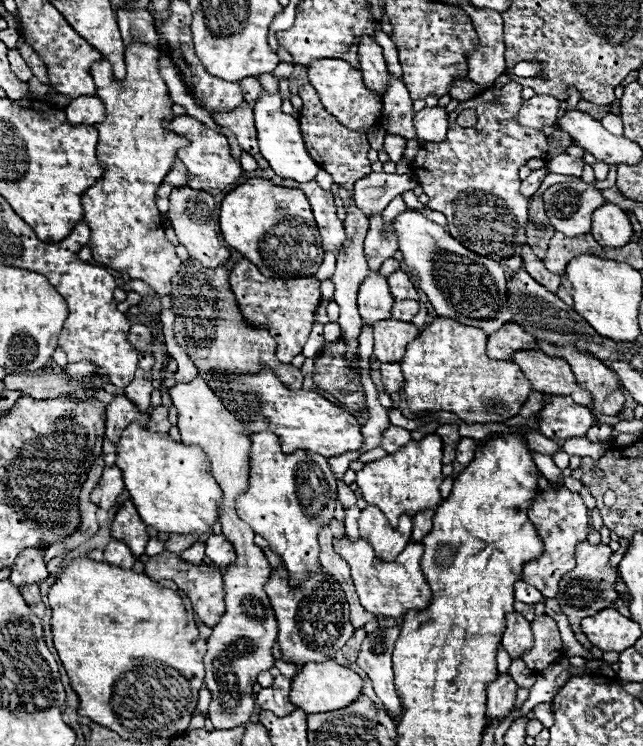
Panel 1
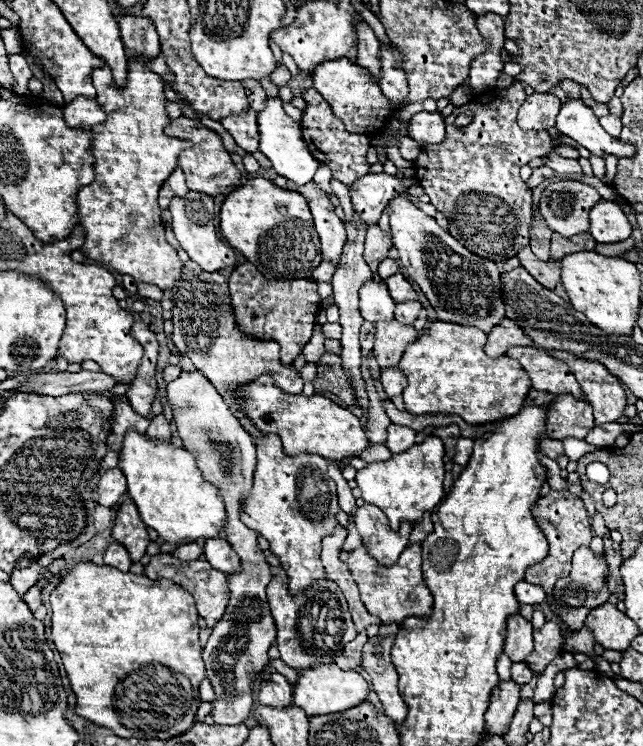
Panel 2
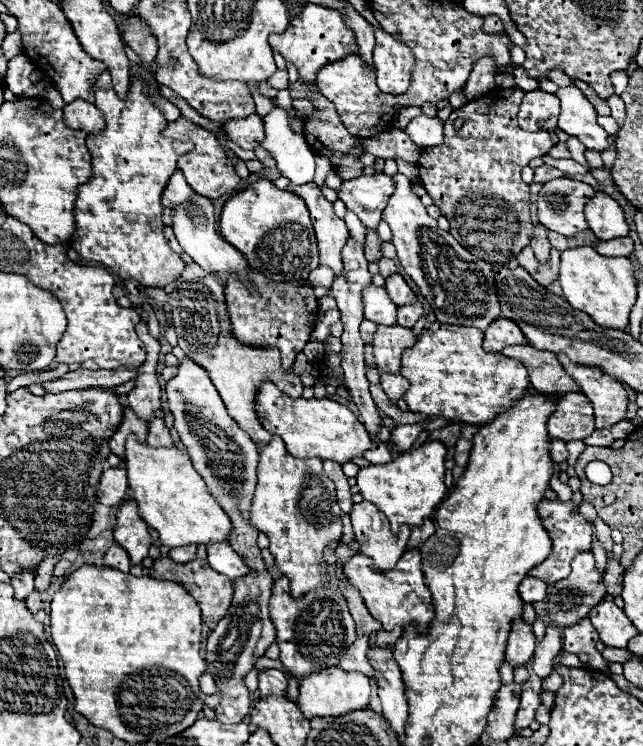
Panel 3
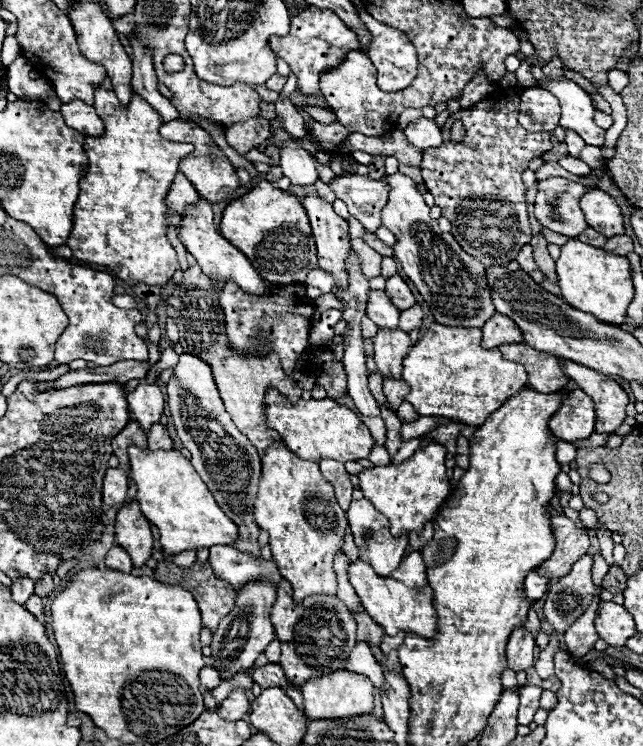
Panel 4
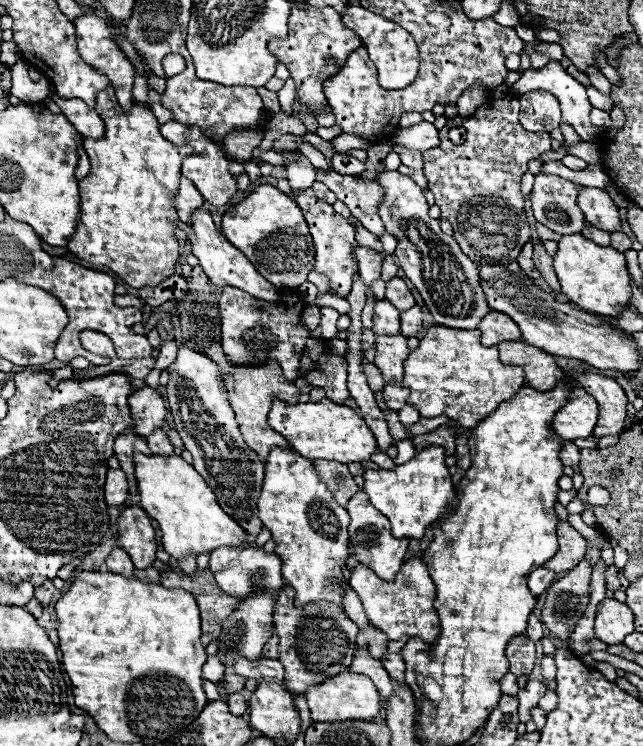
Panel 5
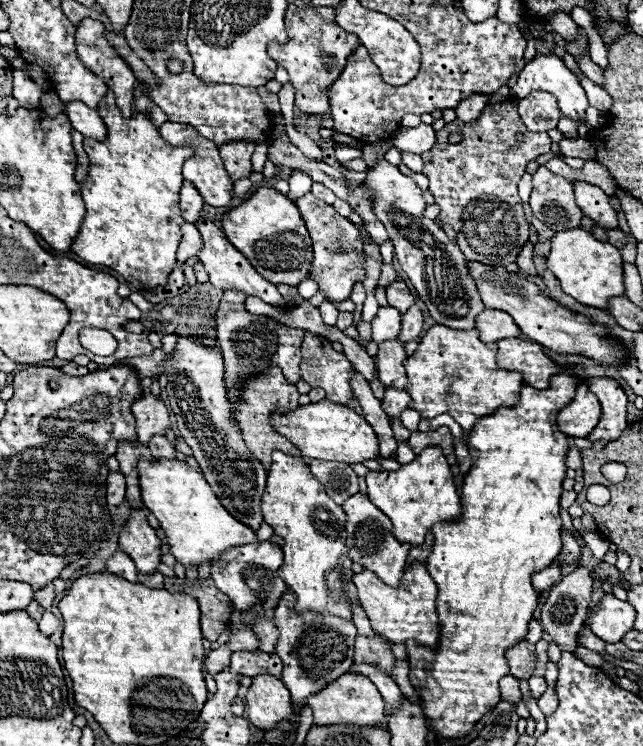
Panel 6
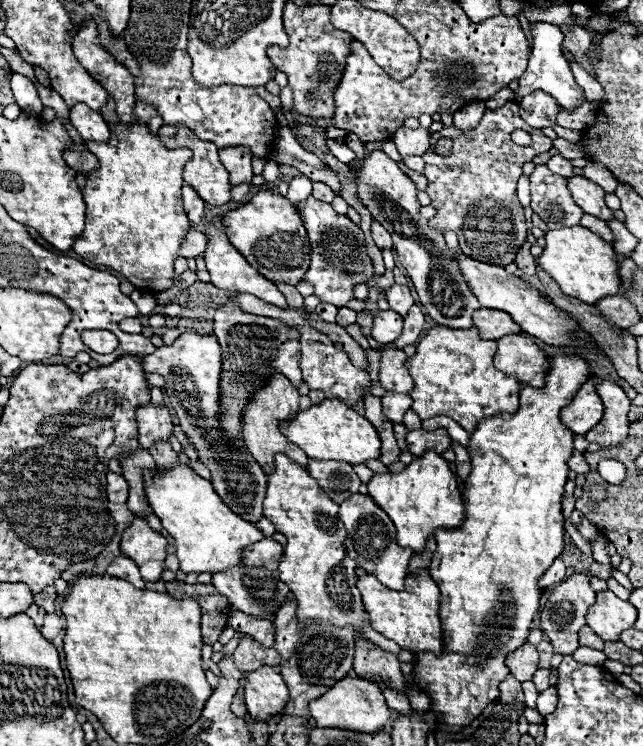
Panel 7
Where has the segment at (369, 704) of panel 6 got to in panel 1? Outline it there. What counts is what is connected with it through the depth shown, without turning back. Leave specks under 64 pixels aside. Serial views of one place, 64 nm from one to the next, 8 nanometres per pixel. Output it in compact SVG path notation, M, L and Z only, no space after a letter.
M334 660L328 662L308 662L298 670L298 674L292 678L292 690L290 700L294 706L302 708L306 714L318 714L318 712L332 712L350 706L362 696L362 678L344 666L338 666Z

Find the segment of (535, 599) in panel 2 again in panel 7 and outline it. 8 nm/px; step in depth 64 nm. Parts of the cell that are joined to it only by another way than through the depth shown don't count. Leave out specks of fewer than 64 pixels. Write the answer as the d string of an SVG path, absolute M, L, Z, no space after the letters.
M556 558L554 564L546 570L546 574L540 578L540 586L548 588L548 586L556 586L558 582L562 582L566 578L566 566L562 562L562 558Z

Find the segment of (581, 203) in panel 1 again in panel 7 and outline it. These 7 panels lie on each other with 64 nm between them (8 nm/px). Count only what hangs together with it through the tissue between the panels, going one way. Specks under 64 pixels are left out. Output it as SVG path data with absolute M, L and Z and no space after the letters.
M538 164L530 174L532 210L548 224L548 228L578 226L582 218L580 206L574 204L566 178L550 172L546 164Z

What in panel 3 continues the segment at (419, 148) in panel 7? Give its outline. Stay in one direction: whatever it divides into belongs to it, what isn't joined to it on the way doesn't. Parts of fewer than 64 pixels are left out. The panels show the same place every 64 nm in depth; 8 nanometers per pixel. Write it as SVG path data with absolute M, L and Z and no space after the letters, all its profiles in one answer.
M420 114L406 126L406 134L420 148L440 146L440 142L442 142L442 122L438 118L430 118L426 114Z

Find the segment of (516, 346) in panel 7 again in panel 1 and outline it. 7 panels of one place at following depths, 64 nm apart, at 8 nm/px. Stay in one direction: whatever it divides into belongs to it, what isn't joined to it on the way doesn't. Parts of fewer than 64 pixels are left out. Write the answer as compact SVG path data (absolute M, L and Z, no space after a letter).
M518 350L512 360L520 366L532 388L556 396L572 396L576 404L592 406L592 396L578 386L568 362L546 356L542 350Z

